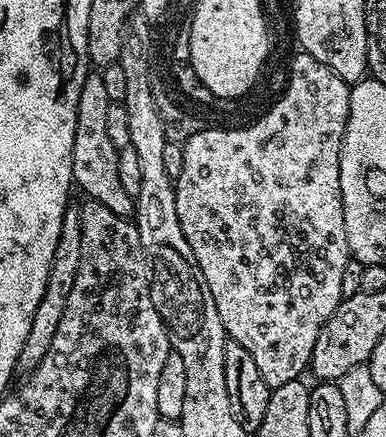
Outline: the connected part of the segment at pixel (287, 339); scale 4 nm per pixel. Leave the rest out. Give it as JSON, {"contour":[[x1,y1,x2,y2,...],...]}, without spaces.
{"contour":[[300,50,297,53,292,60,288,89,281,94,280,101,261,120,256,120,245,128,201,127,198,134,194,134,183,144,182,172,174,180,178,222,182,226,182,234,186,234,186,242,190,242,190,250,194,250,194,258,198,258,198,266,210,286,210,294,214,294,214,306,218,306,218,318,222,318,227,339,234,340,246,346,246,350,250,350,250,358,254,358,258,374,262,374,271,389,291,380,299,380,305,375,303,372,306,372,312,362,314,342,318,342,322,326,341,302,342,274,350,261,340,189,340,147,345,126,348,124,350,84,308,52]]}

